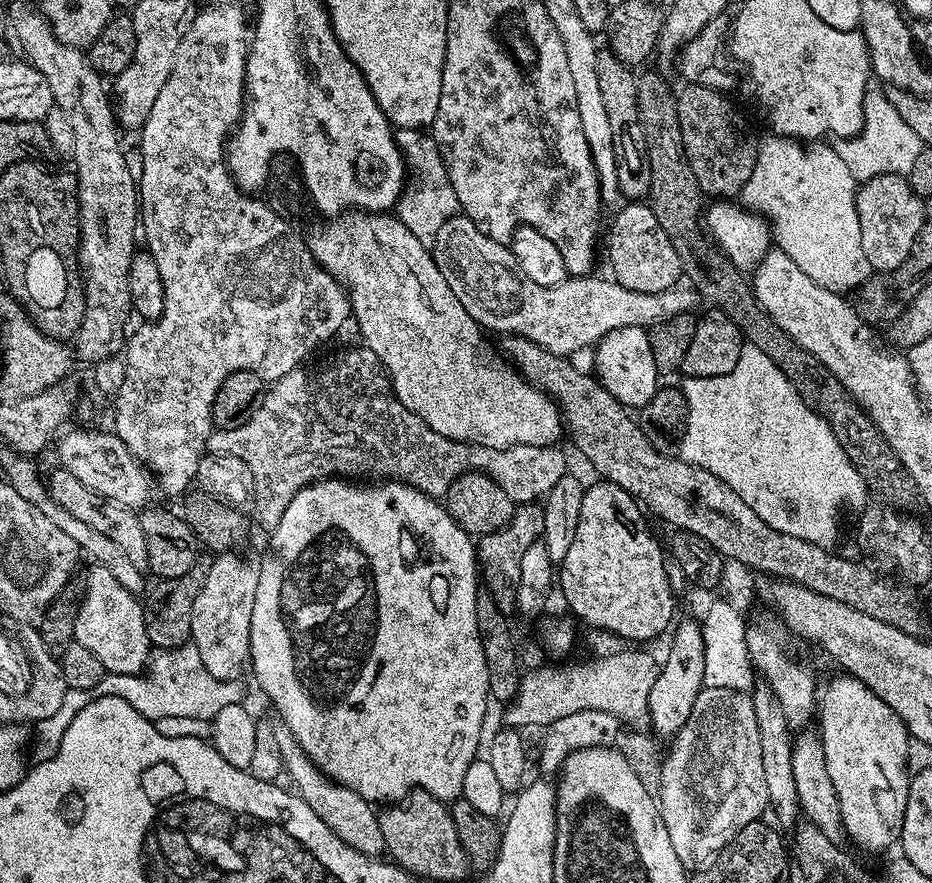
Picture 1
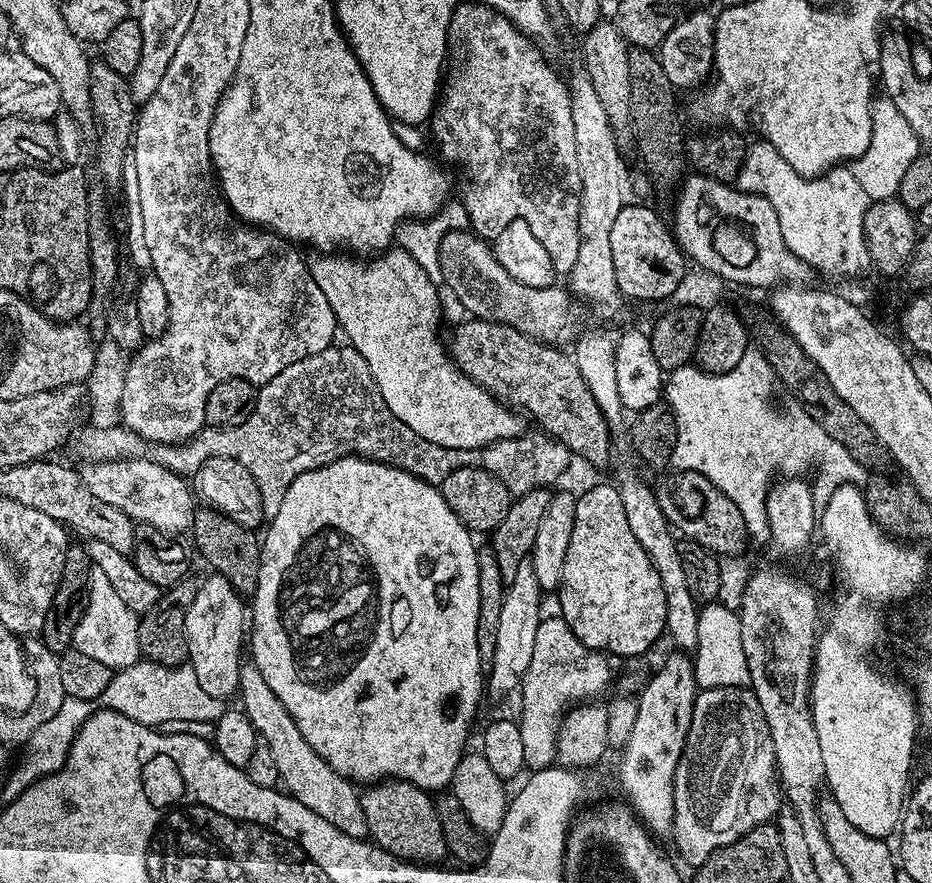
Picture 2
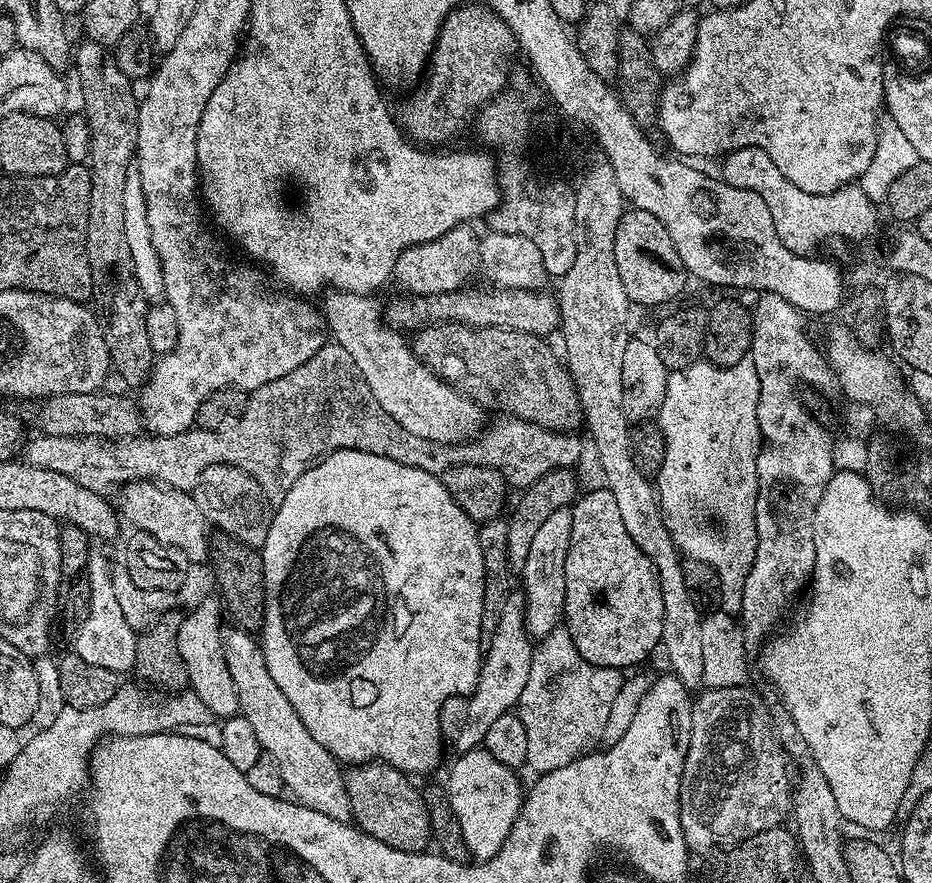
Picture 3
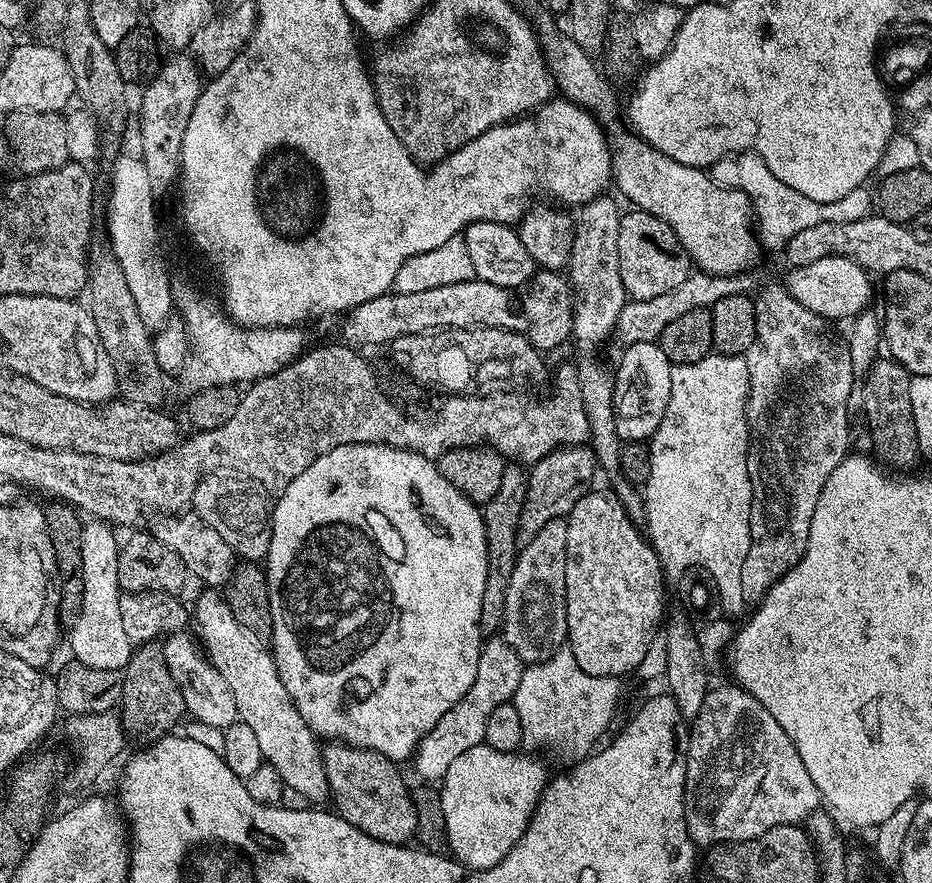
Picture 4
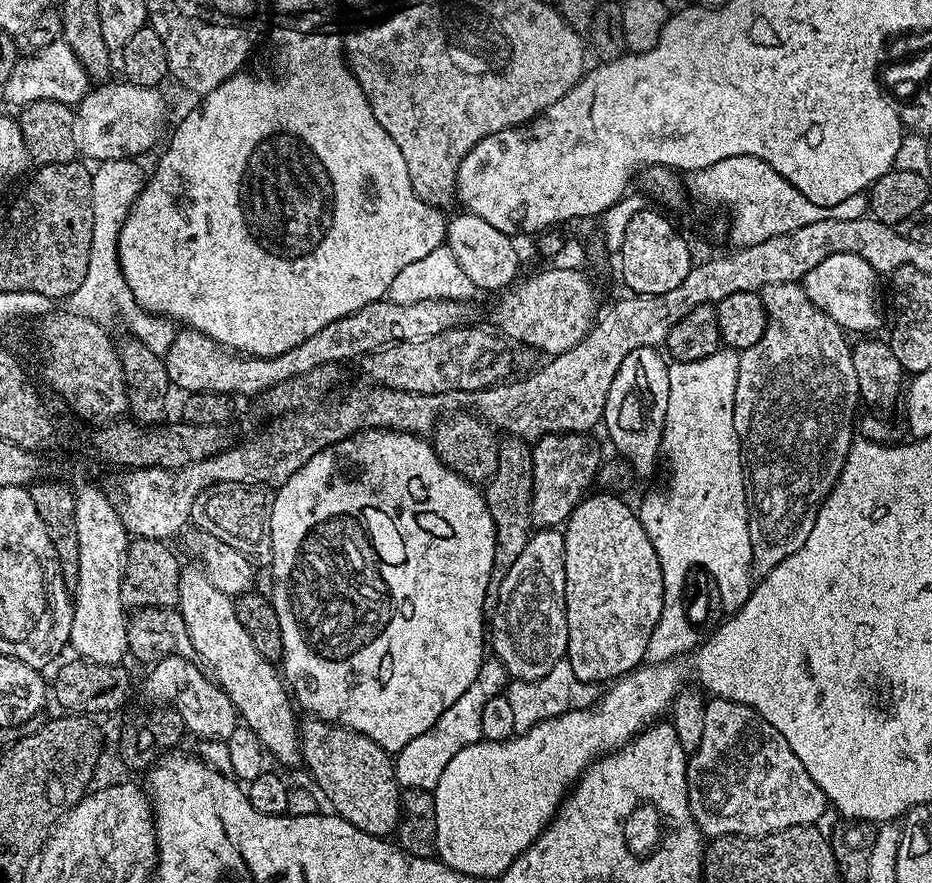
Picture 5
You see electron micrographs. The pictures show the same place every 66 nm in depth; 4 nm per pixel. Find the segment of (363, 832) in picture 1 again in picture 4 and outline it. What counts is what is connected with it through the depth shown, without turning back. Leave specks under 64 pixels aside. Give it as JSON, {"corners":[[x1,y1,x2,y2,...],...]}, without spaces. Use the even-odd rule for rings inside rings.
{"corners":[[204,590,196,600,194,624,200,627,203,649,226,682,230,682,230,694,234,694,236,714,239,723,250,726,258,738,258,746,264,755,265,764,272,764,278,774,282,774,285,789,297,792,301,801,320,804,329,799,328,779,324,769,324,754,321,741,310,730,306,718,298,714,298,706,286,694,282,678,278,678,276,659,269,645,254,638,230,610,223,595,216,590]]}

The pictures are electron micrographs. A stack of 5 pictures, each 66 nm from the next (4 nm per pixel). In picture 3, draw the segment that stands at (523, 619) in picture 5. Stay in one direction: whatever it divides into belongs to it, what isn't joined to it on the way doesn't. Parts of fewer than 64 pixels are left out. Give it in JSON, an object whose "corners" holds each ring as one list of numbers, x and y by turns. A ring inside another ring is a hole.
{"corners":[[571,507,559,508,542,522,537,530,530,554,522,569,524,575,524,624,529,636,541,638,555,630,561,623,566,602,566,554,570,550,570,530,574,526]]}

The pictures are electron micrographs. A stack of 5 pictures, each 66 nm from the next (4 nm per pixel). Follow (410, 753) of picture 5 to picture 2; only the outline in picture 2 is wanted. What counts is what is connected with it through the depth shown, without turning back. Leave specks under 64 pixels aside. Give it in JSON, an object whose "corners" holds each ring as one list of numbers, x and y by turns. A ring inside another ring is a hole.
{"corners":[[531,559,524,560,518,574,514,574,514,578,507,581,504,589,502,614,498,614,498,642,495,643,494,658,486,672,486,692,489,697,508,696,521,687,521,680,533,657,534,638,537,637,542,619,540,595,542,589,538,582,538,574,534,574]]}

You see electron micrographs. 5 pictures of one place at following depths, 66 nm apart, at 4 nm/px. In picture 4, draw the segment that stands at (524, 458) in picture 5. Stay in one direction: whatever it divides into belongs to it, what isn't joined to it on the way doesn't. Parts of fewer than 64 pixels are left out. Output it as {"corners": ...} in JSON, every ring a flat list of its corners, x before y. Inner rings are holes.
{"corners":[[520,466,505,467,502,474,502,486,498,486,498,494,486,505,483,505,484,525,486,526,486,590,482,590,482,614,480,615,481,637,491,638,501,631,506,606,506,590,510,586,510,574,514,574,514,566,520,544,518,522,522,518,522,506,526,502,528,477]]}

